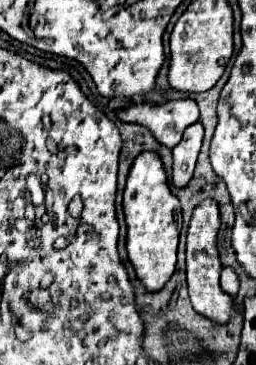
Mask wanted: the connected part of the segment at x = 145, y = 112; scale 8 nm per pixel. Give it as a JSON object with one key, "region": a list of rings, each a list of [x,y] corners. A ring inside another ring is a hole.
{"region":[[[176,100],[166,102],[162,106],[148,106],[148,104],[132,104],[130,108],[120,112],[124,122],[136,122],[148,126],[154,138],[164,144],[166,148],[174,148],[182,132],[198,122],[198,106],[194,100]]]}

